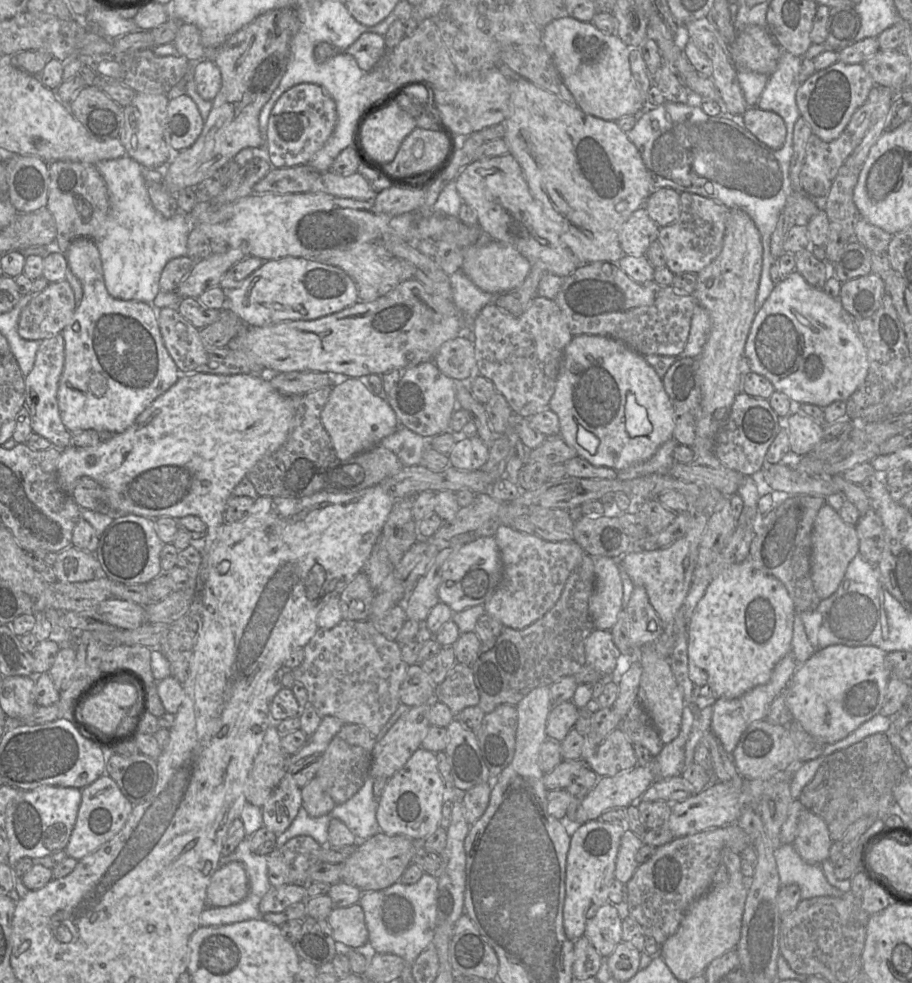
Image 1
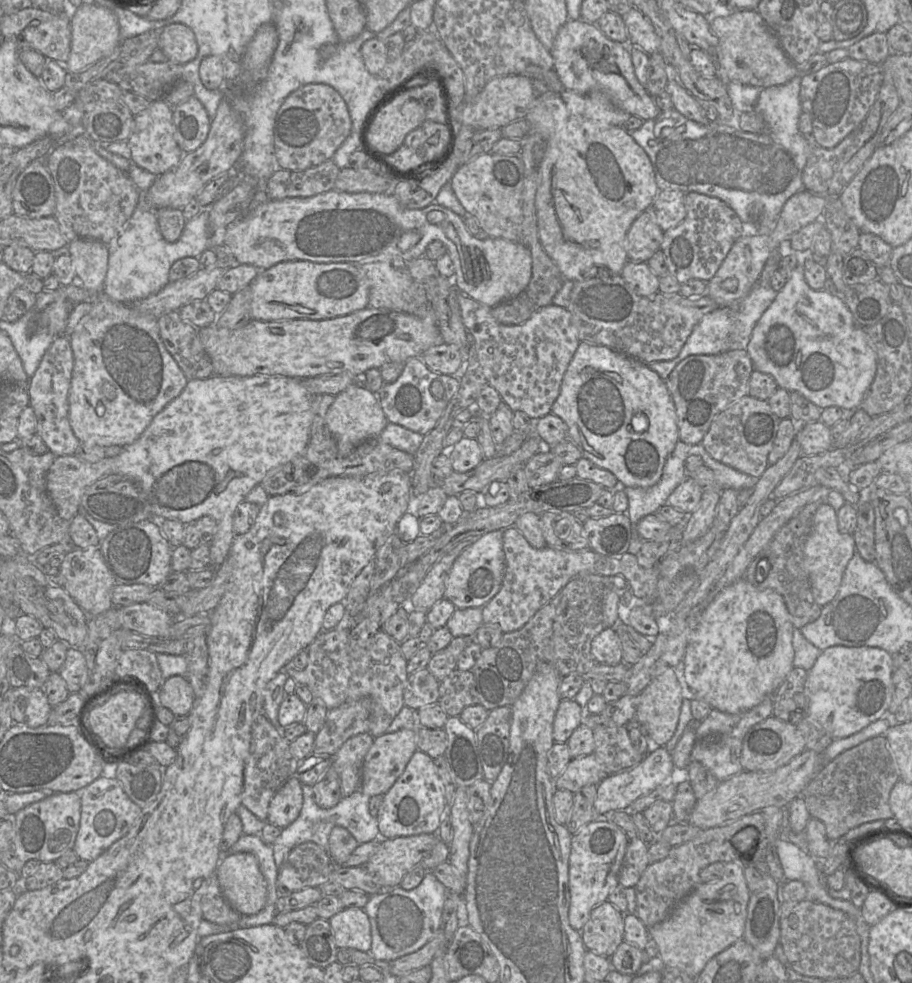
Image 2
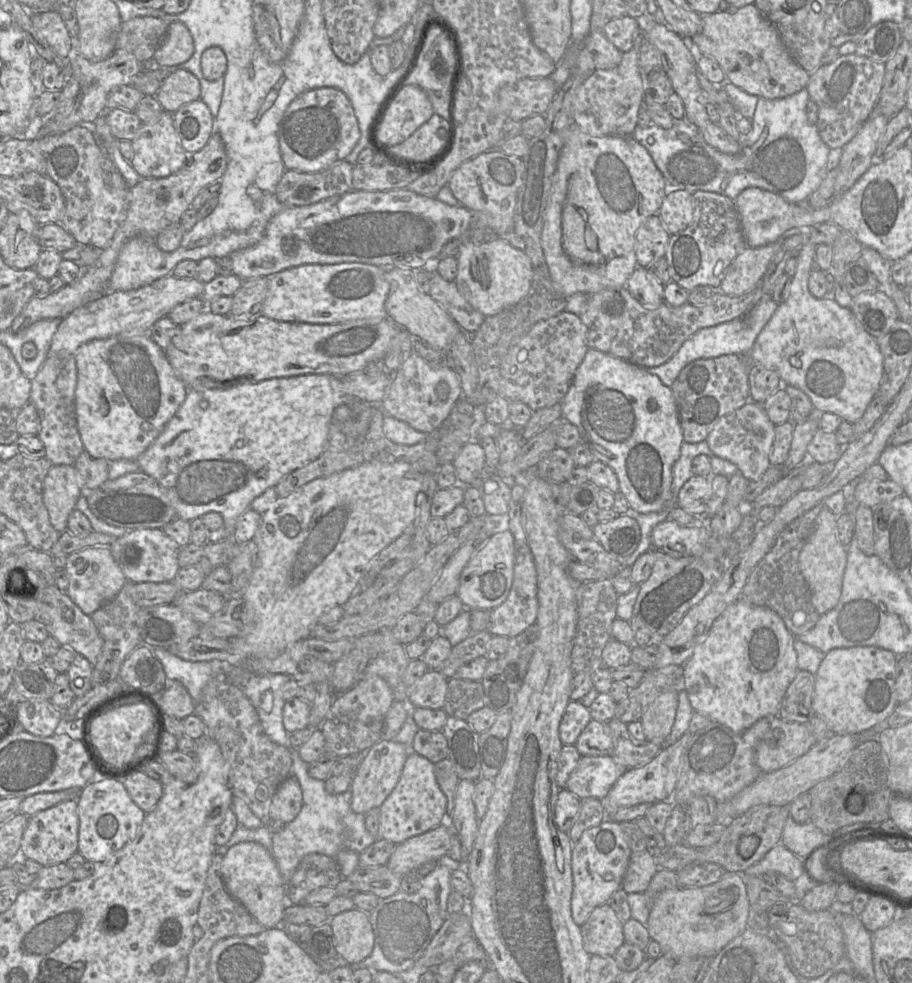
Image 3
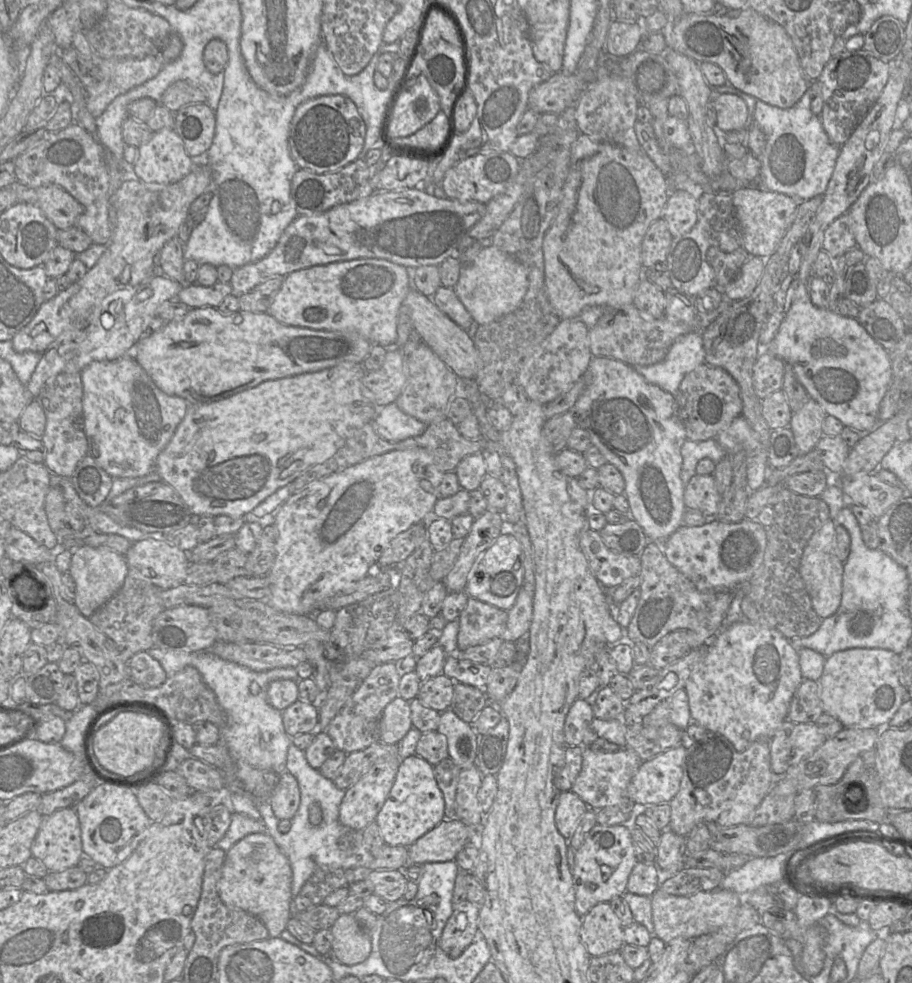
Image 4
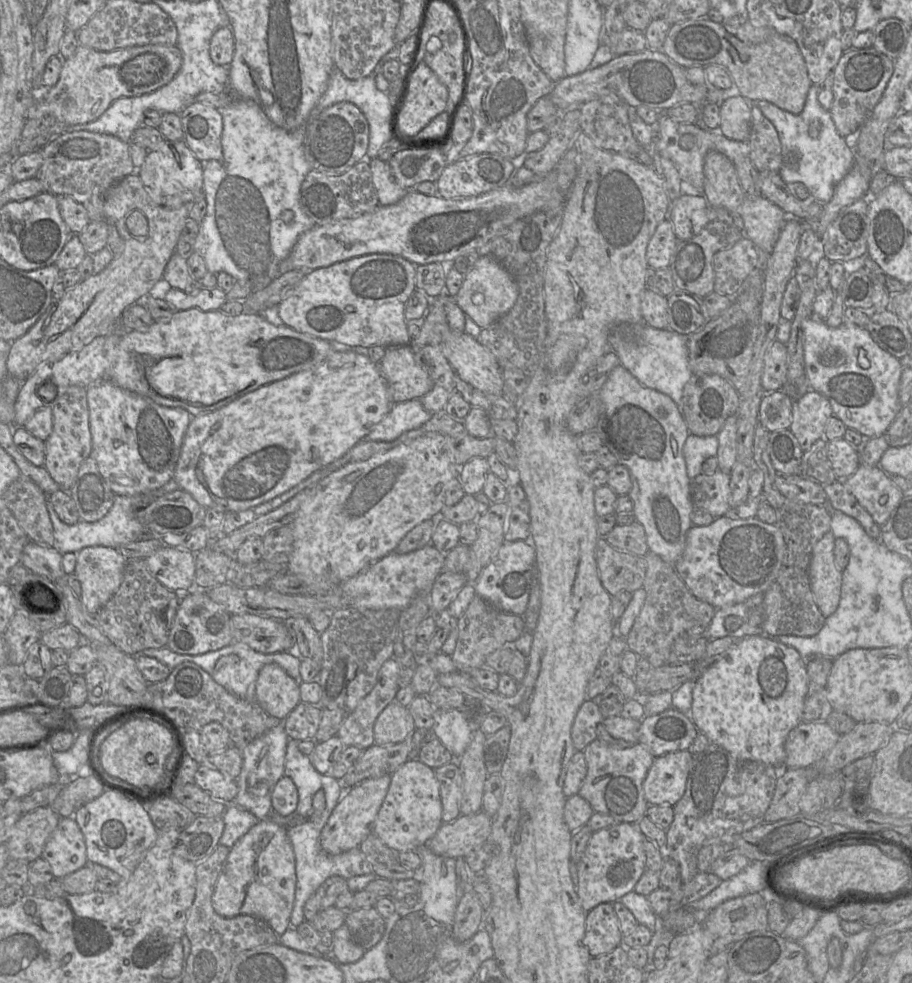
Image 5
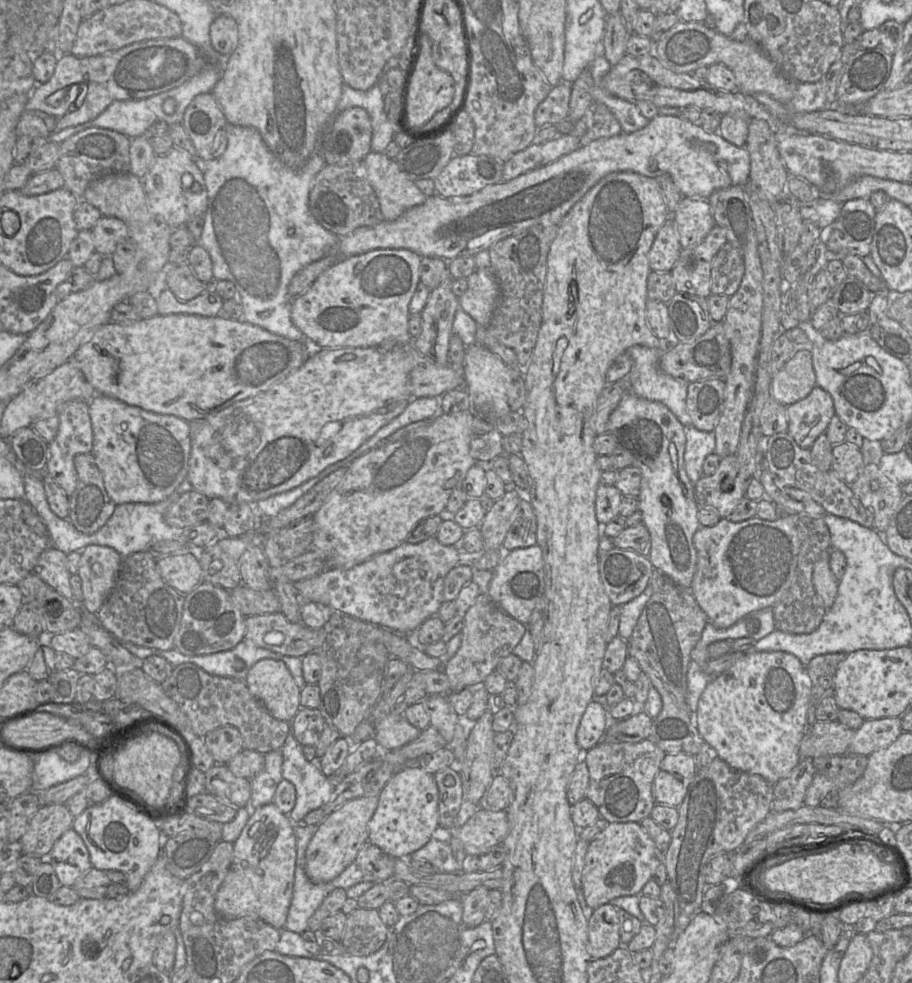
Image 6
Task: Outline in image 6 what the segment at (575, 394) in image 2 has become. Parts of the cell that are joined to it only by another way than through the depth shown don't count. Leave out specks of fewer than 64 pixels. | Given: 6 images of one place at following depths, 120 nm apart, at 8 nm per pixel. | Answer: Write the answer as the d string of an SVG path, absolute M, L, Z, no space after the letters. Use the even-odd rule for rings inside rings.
M628 392L610 415L606 433L616 437L619 445L632 455L632 466L641 471L640 494L637 497L638 510L642 513L643 524L651 537L651 550L648 555L651 564L677 584L690 589L697 566L693 535L700 527L698 520L700 507L695 497L694 484L688 478L684 466L685 427L661 402L647 400Z

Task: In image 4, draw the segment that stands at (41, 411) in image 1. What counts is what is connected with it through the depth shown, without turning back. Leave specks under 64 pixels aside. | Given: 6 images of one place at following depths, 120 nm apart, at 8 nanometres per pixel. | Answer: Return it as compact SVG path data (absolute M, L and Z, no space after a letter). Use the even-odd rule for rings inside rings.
M60 373L48 381L35 398L44 410L46 425L41 441L46 449L44 464L48 470L64 478L71 478L78 463L88 454L84 431L83 384L81 373Z

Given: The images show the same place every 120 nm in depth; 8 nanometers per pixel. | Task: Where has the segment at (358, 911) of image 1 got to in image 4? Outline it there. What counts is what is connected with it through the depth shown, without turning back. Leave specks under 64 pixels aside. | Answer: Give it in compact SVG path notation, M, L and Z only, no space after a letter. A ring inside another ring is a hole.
M340 914L331 927L333 935L332 953L339 963L346 966L353 966L365 961L371 953L371 937L355 919L354 914Z

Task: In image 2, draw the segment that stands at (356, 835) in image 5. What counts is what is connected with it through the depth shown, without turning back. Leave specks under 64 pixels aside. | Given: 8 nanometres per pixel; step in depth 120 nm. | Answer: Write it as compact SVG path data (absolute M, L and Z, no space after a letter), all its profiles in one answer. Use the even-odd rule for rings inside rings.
M400 729L374 738L363 763L361 791L369 797L384 795L417 749L416 729Z

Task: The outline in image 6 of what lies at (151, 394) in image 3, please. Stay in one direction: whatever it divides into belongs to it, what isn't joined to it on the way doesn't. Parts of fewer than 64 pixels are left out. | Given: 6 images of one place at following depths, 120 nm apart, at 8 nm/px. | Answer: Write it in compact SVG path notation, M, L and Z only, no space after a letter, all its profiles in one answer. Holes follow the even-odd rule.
M98 393L89 402L89 413L93 429L91 453L102 474L104 487L116 504L160 502L186 480L191 452L189 422L174 415L149 412Z

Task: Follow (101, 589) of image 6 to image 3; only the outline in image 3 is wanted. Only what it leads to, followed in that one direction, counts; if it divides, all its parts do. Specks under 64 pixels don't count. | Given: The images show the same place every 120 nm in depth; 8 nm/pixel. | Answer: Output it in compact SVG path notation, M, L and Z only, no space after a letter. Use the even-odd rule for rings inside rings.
M88 547L67 556L65 571L70 599L87 615L111 601L128 581L115 561L109 547Z

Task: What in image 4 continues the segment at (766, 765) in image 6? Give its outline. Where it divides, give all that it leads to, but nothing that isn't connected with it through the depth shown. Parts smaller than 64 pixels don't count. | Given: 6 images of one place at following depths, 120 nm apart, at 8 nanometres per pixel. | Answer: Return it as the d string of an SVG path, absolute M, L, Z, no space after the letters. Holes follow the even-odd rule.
M736 622L721 630L706 646L706 654L685 684L692 722L727 738L738 752L759 739L771 739L787 719L793 695L801 682L798 652L779 631L758 624Z

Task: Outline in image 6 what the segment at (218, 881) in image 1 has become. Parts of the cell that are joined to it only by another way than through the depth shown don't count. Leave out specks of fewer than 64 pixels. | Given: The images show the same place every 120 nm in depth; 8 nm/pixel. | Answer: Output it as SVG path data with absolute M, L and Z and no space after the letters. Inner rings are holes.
M274 803L256 809L233 843L232 862L214 901L217 915L224 920L258 917L282 930L292 900L296 868L296 837L293 823Z

